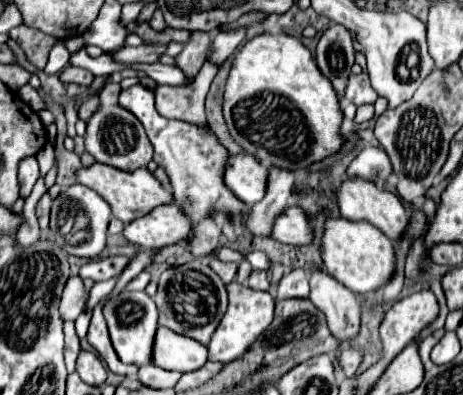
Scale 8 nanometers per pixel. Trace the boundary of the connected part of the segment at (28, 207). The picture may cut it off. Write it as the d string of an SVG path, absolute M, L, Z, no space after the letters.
M43 178L37 180L37 184L33 186L33 192L29 194L29 198L25 200L25 222L21 224L21 228L17 230L17 240L21 246L31 246L33 242L39 240L39 224L37 224L37 216L35 216L35 204L39 202L39 198L45 194L45 184Z

